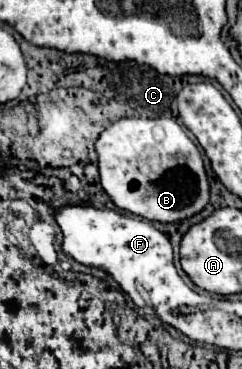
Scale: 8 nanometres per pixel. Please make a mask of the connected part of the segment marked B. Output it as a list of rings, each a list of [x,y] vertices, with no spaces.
[[[123,117],[97,139],[101,187],[115,207],[149,221],[173,223],[199,213],[209,201],[209,183],[195,143],[173,119]]]

